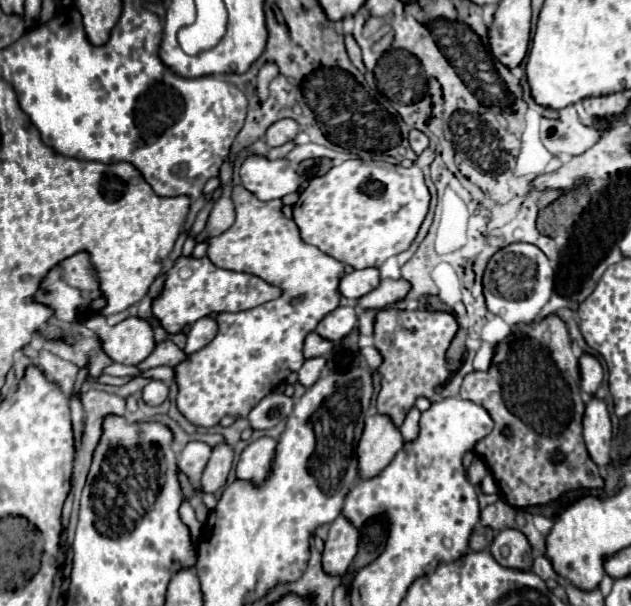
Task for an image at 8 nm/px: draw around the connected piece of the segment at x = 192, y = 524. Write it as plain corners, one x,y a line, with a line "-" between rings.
183,500
181,508
179,508
179,514
181,514
181,520
191,528
191,534
197,536
199,530
201,530
201,524
197,522
197,518
195,518
195,510
193,510
193,506
189,504
189,500

